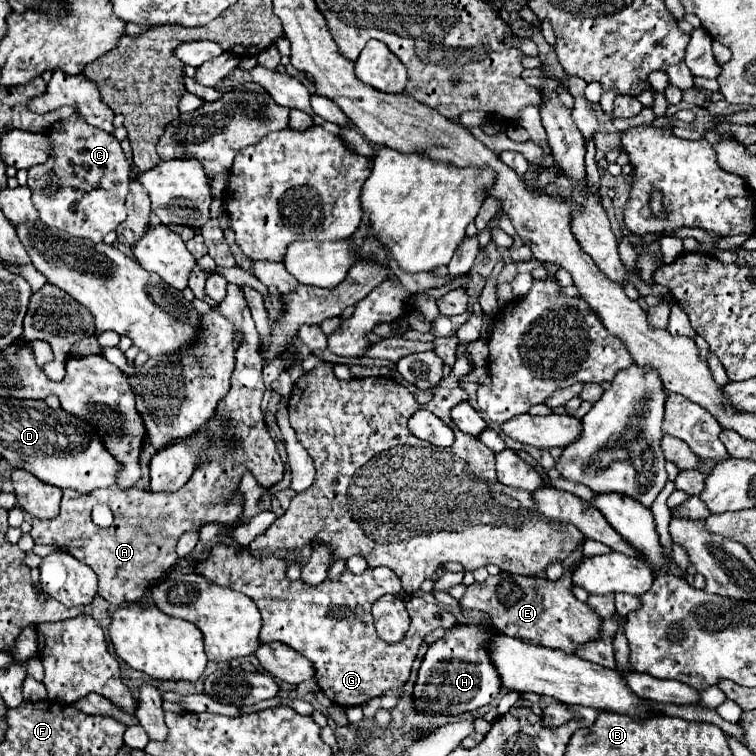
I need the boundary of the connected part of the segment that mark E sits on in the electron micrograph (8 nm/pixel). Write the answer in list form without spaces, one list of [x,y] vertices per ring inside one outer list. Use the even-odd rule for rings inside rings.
[[[572,569],[558,581],[548,581],[546,577],[524,577],[500,571],[498,575],[490,575],[484,583],[468,585],[460,603],[464,609],[488,613],[492,625],[506,635],[574,653],[580,643],[592,641],[600,635],[600,617],[586,603],[580,603],[574,597],[570,573]]]

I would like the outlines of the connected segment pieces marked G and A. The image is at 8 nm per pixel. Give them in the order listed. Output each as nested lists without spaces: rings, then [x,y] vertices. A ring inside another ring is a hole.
[[[218,543],[210,557],[198,563],[196,573],[208,577],[216,585],[236,589],[248,595],[262,613],[260,643],[284,643],[314,663],[316,681],[322,693],[342,707],[364,705],[384,693],[402,687],[416,659],[422,639],[436,627],[450,629],[456,625],[454,615],[440,603],[428,603],[420,597],[406,595],[402,601],[412,619],[406,637],[400,643],[384,643],[374,629],[370,615],[372,603],[386,593],[400,597],[404,593],[398,575],[392,569],[366,569],[362,575],[344,571],[336,581],[322,581],[316,587],[304,581],[286,579],[286,561],[276,555],[260,555],[250,551],[234,551],[232,545]]]
[[[228,285],[226,299],[218,305],[218,311],[228,321],[232,321],[238,335],[242,335],[242,339],[238,341],[238,349],[234,349],[236,365],[232,373],[232,387],[228,395],[218,403],[214,415],[214,419],[228,419],[230,429],[226,429],[226,433],[230,437],[216,441],[208,451],[206,461],[200,463],[188,483],[174,493],[140,491],[136,487],[122,491],[118,489],[118,485],[110,489],[96,489],[88,495],[74,489],[64,489],[60,515],[52,521],[34,519],[32,523],[30,535],[34,543],[54,545],[92,567],[98,575],[98,595],[112,605],[130,605],[138,601],[158,579],[162,579],[178,561],[176,543],[184,533],[200,529],[208,523],[226,525],[230,521],[238,521],[242,501],[238,499],[236,487],[244,471],[252,471],[262,487],[272,487],[282,479],[284,463],[266,429],[264,413],[260,409],[260,401],[266,391],[266,385],[262,381],[264,359],[260,357],[260,335],[254,327],[250,309],[238,285]],[[230,439],[236,441],[232,449],[228,445]],[[226,497],[230,497],[232,501],[226,503]],[[98,503],[108,505],[114,513],[114,523],[106,529],[94,525],[90,517],[92,507]]]

